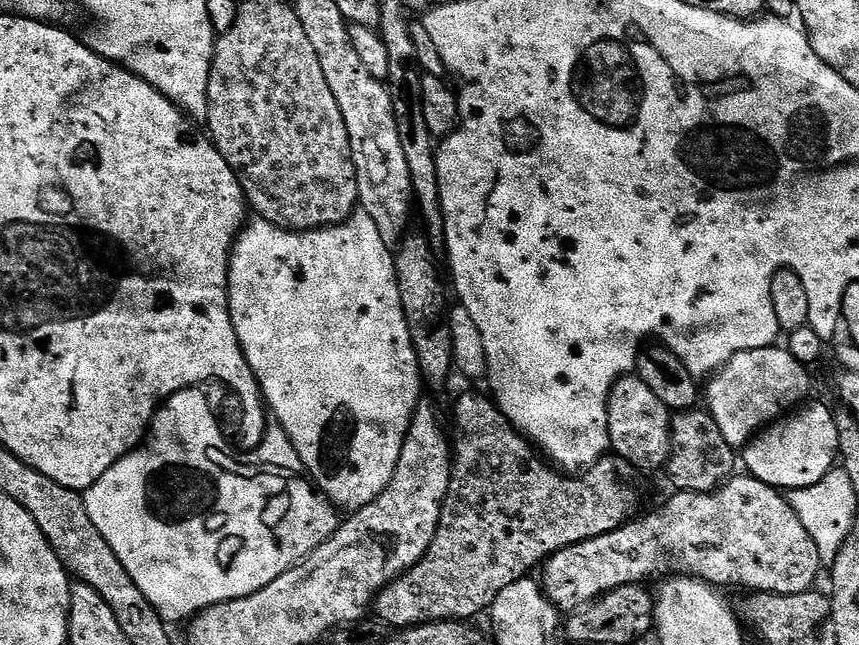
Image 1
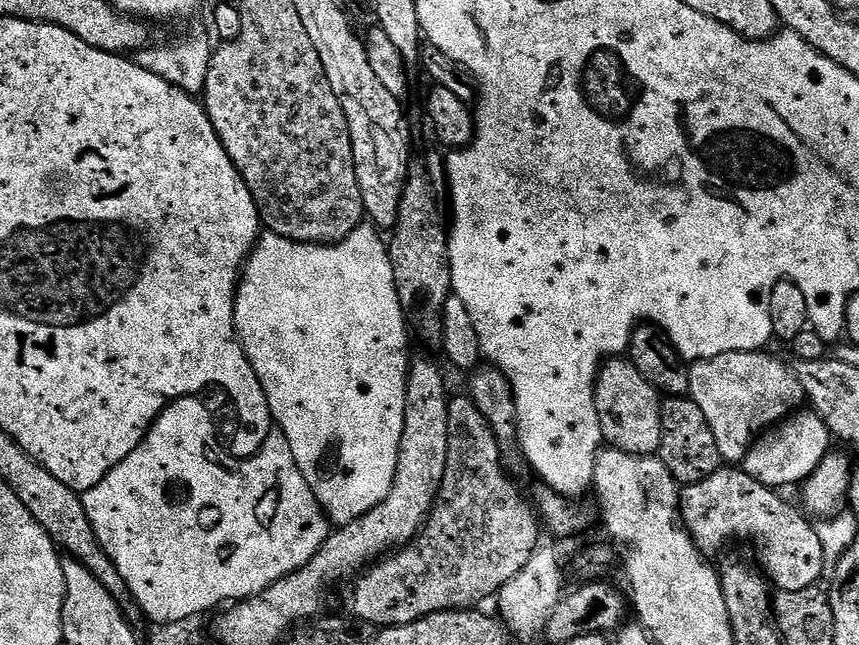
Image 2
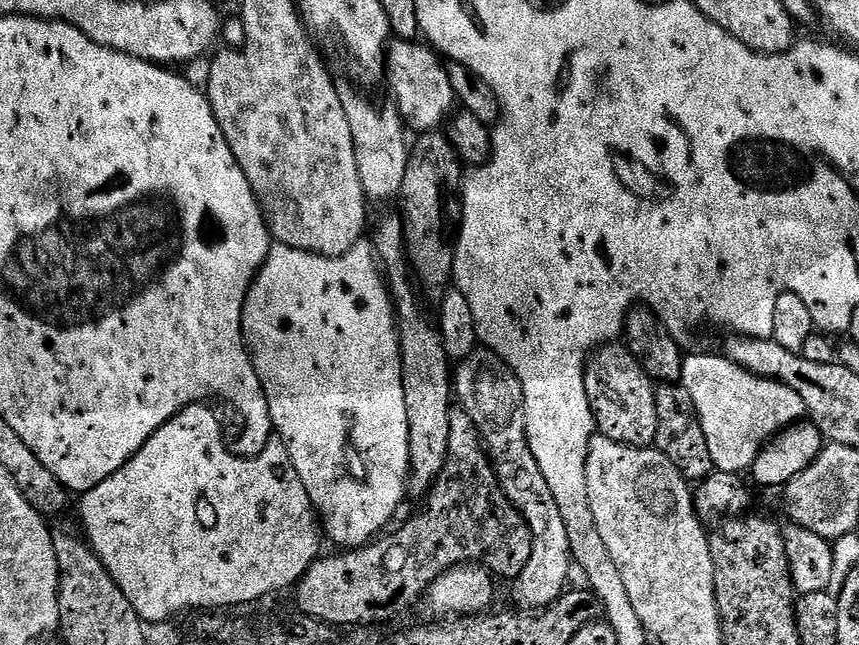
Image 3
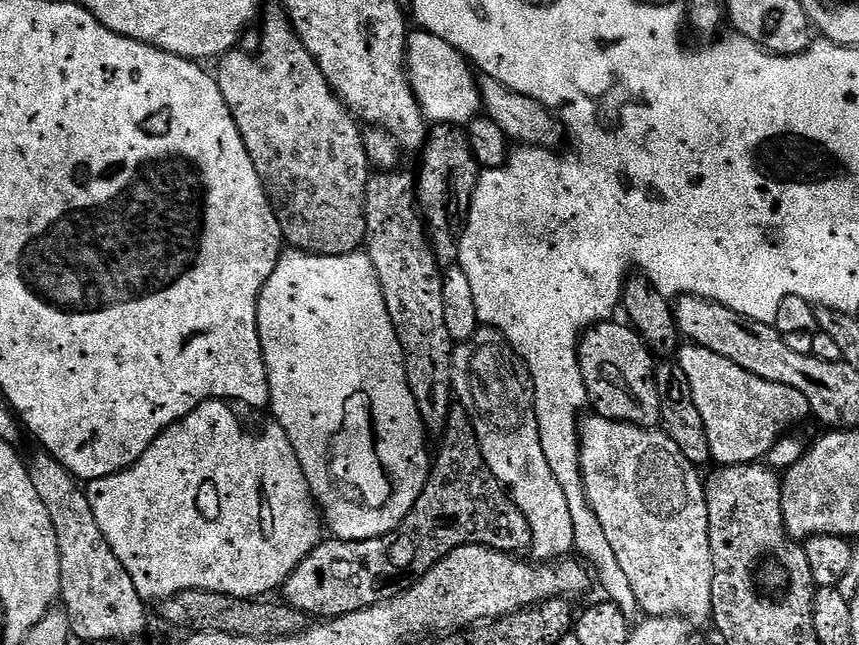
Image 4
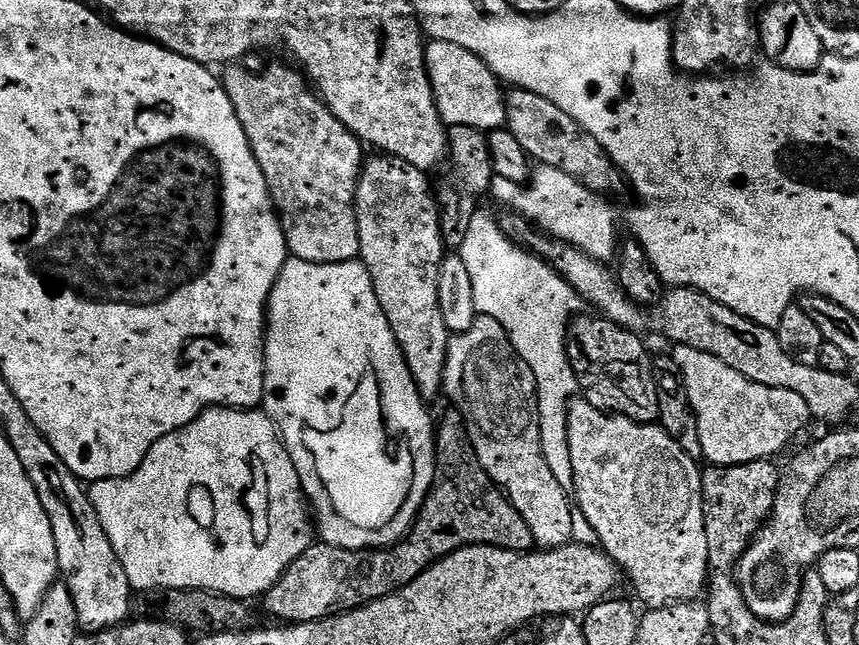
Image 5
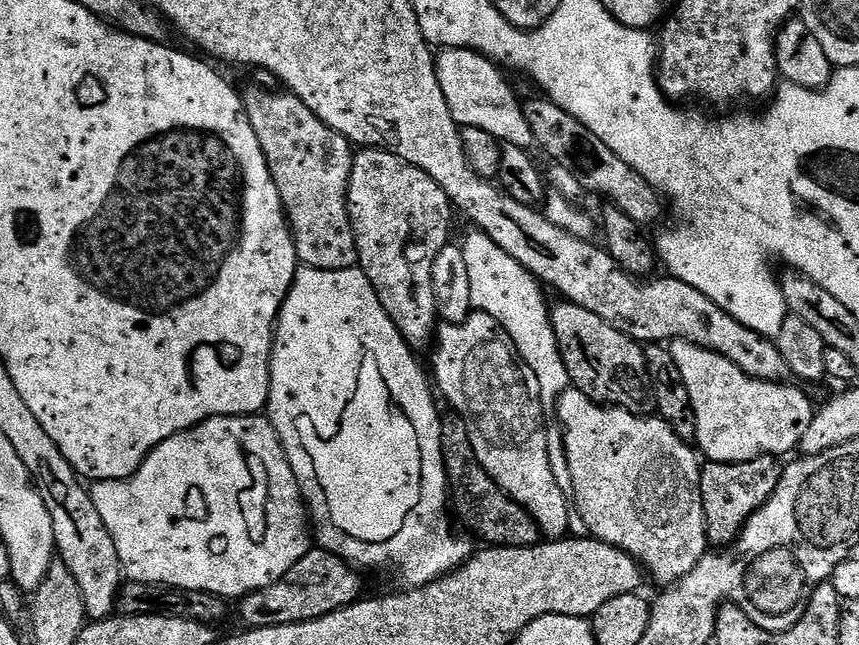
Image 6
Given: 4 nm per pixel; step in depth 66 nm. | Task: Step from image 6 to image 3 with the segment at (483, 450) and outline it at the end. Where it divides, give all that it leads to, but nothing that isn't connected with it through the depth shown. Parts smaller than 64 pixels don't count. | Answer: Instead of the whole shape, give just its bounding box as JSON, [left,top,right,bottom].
[454,346,574,610]

